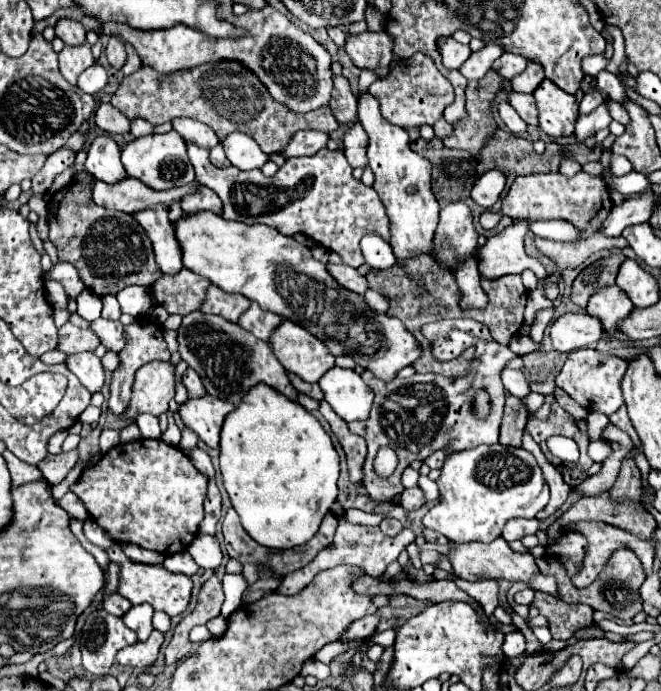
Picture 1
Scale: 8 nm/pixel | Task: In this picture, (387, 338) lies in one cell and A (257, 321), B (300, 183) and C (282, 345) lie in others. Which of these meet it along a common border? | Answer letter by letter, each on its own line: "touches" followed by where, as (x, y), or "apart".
A: touches (265, 309)
B: touches (257, 223)
C: touches (311, 334)

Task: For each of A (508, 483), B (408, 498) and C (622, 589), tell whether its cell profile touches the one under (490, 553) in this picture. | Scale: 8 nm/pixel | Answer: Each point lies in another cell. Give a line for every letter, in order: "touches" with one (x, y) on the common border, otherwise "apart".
A: touches (474, 540)
B: apart
C: touches (547, 575)

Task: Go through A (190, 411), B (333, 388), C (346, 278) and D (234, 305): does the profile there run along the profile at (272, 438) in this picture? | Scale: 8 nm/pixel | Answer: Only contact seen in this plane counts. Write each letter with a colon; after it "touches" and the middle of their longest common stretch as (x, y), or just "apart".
A: touches (222, 424)
B: apart
C: apart
D: apart

